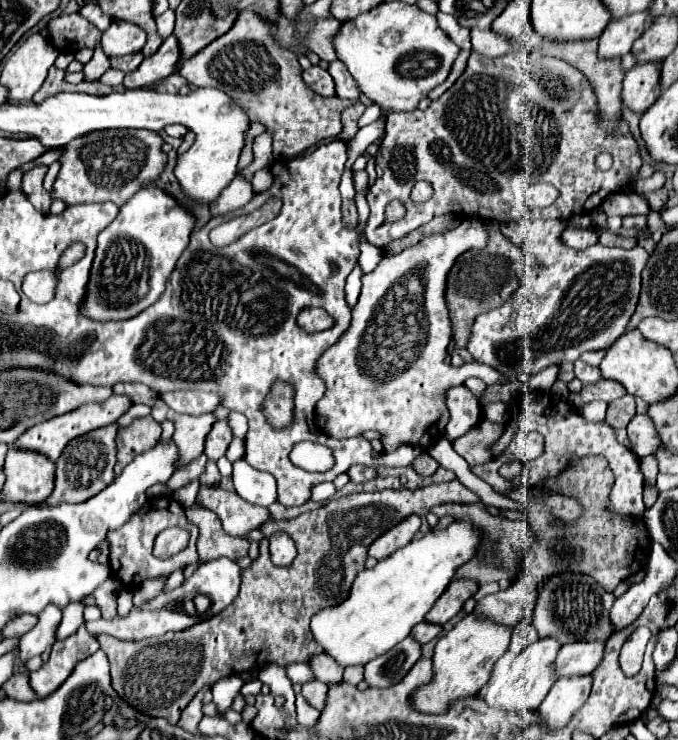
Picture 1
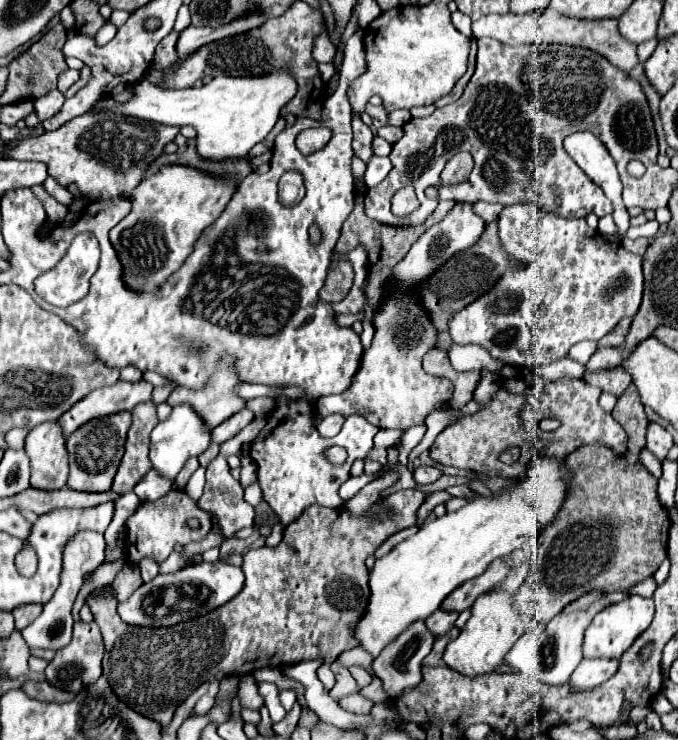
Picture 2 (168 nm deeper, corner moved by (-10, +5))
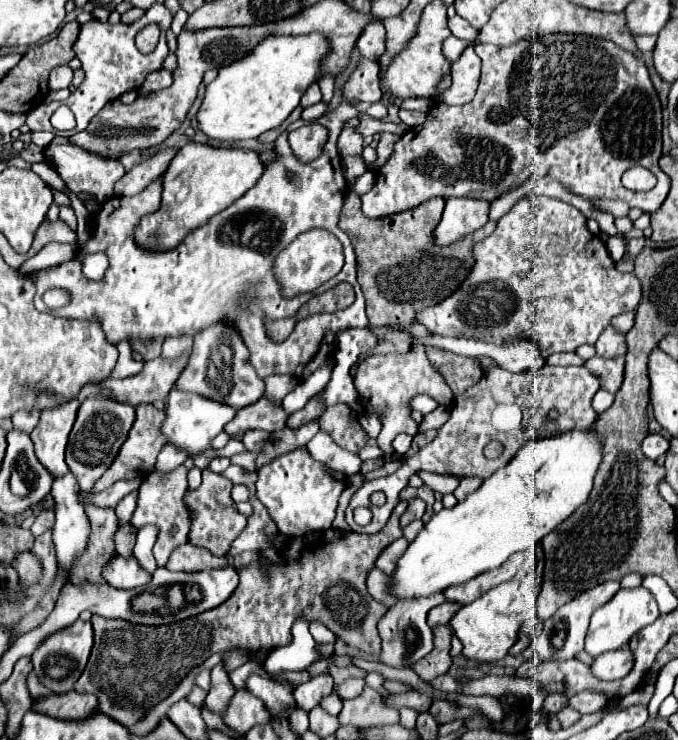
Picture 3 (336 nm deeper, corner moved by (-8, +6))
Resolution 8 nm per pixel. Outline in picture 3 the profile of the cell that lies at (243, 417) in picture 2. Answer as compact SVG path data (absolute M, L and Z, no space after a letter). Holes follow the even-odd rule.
M262 397L260 401L244 407L238 411L236 419L232 419L226 425L226 433L240 433L250 429L262 429L262 431L280 431L286 427L288 413L282 409L278 401L272 401L268 397Z

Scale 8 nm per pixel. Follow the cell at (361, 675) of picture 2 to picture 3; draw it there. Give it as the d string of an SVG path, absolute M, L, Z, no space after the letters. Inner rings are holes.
M346 679L334 687L334 693L340 699L354 699L362 693L362 689L364 689L364 679Z

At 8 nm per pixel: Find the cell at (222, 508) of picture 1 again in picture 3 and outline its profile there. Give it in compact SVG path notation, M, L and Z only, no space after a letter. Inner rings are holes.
M202 471L202 483L198 489L188 489L184 495L184 503L190 511L190 533L188 533L188 541L196 547L204 547L208 549L212 555L216 557L224 557L230 551L232 541L242 533L242 529L246 527L246 517L242 513L238 513L232 497L232 481L226 479L224 475L212 473L212 471Z

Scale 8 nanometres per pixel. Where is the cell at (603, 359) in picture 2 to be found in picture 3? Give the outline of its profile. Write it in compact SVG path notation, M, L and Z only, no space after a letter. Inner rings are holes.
M612 325L604 329L600 339L596 341L596 355L598 357L618 357L626 355L626 335L616 331Z

